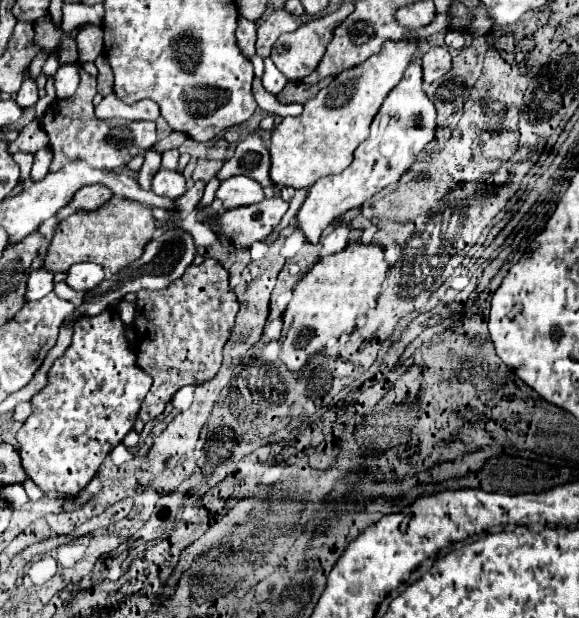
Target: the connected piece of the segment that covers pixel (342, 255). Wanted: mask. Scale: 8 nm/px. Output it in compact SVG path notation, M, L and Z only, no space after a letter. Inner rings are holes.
M360 242L348 244L342 252L320 258L310 272L304 274L300 284L294 288L294 296L282 314L282 352L280 360L290 372L302 370L312 356L316 356L330 338L352 334L358 316L366 314L376 304L380 284L384 282L388 266L384 252L378 246L364 246Z

